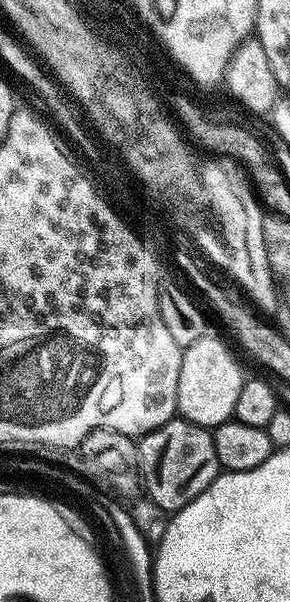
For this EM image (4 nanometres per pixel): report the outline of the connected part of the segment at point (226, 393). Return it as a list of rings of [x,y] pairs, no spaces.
[[[205,335],[182,352],[176,396],[179,416],[195,425],[203,425],[209,431],[224,421],[233,420],[234,403],[238,401],[238,391],[242,391],[245,380],[246,373],[240,370],[235,355],[218,338]]]

